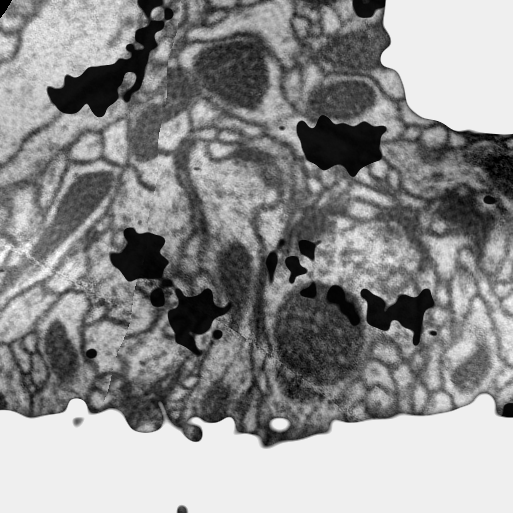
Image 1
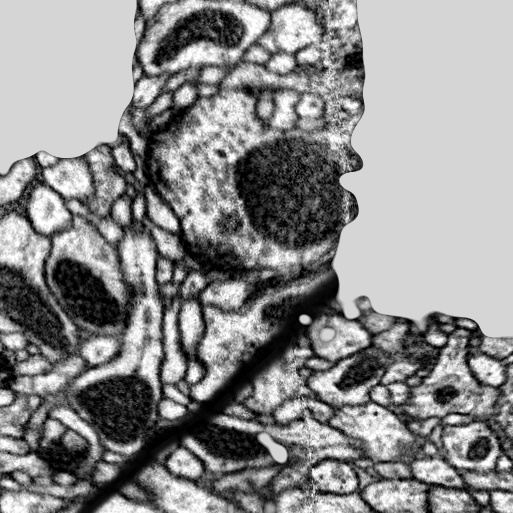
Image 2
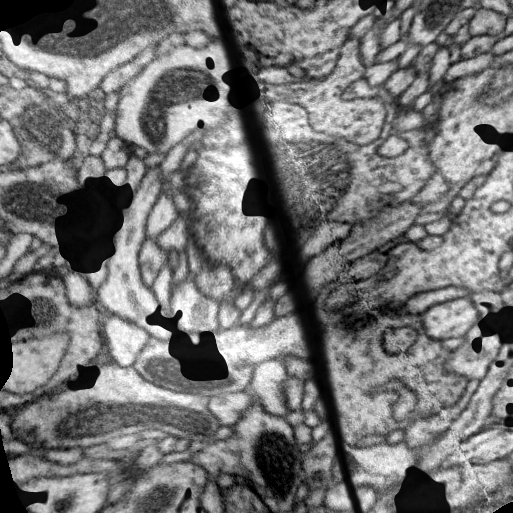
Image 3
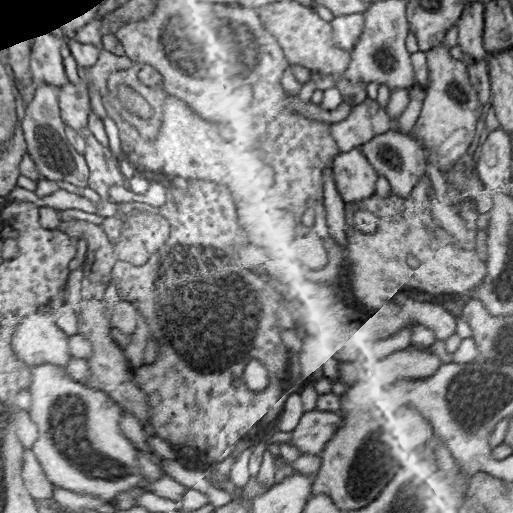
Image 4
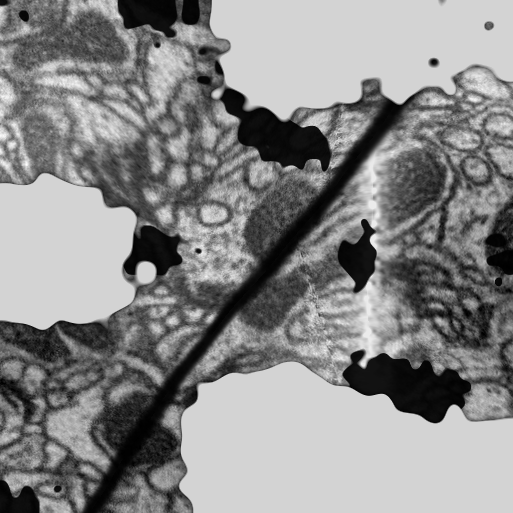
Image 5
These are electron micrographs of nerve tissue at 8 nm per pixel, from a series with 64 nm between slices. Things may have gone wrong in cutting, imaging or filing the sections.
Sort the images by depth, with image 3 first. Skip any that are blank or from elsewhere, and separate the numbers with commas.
3, 4, 2, 1, 5

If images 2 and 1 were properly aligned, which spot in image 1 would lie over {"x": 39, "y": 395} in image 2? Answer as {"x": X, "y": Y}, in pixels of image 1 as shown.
{"x": 273, "y": 5}

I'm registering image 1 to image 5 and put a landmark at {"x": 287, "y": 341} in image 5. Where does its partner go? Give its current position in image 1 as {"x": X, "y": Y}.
{"x": 196, "y": 267}

